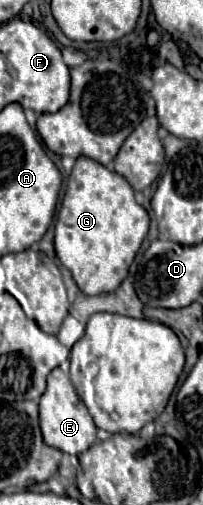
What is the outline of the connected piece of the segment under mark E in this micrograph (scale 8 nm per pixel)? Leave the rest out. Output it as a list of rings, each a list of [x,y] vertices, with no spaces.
[[[59,367],[53,369],[47,377],[47,389],[39,401],[39,415],[41,415],[41,431],[45,443],[63,453],[79,455],[87,451],[97,439],[97,425],[93,423],[83,401],[77,397],[69,375],[65,375]]]

